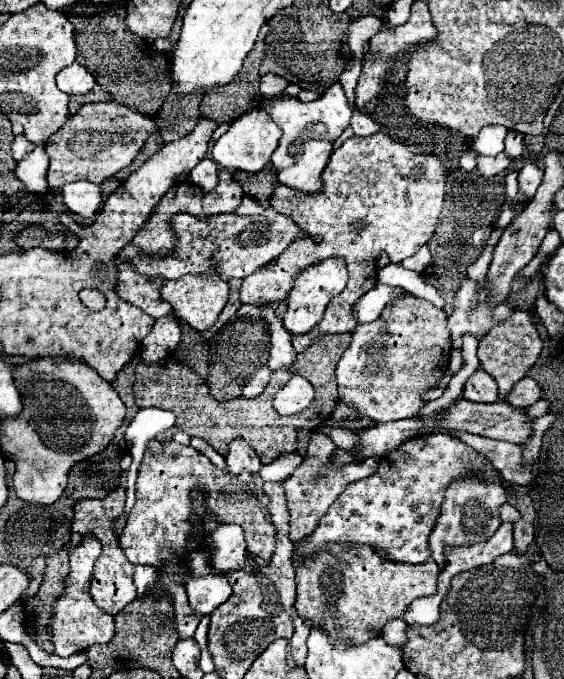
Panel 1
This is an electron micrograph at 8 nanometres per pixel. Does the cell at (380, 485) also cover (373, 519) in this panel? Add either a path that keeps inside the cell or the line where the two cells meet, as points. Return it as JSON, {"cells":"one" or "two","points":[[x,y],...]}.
{"cells":"one","points":[[378,502]]}

